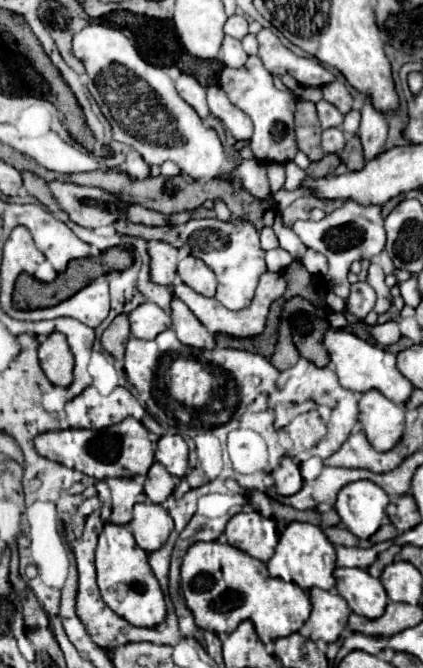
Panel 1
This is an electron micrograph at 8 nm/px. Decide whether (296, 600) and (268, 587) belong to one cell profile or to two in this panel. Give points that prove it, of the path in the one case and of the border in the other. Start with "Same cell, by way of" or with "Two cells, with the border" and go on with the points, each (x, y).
Same cell, by way of (282, 595)

